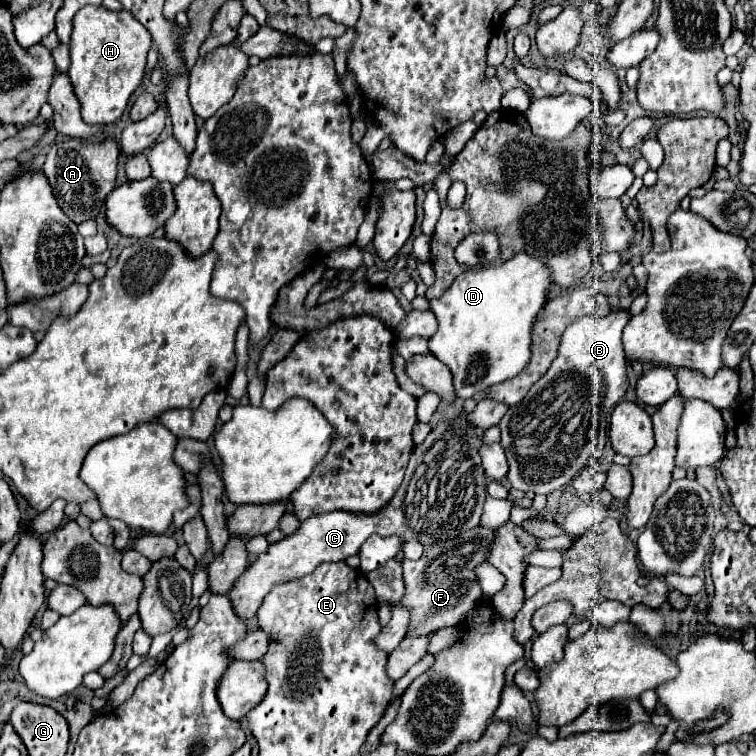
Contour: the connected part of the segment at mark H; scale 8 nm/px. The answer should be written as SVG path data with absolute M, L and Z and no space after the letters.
M95 5L79 9L73 19L69 43L71 65L67 75L81 103L81 115L85 123L109 125L121 117L129 103L129 97L145 75L149 47L149 31L127 11L109 11Z

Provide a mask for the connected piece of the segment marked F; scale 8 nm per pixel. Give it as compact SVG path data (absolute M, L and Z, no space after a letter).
M479 525L463 531L463 535L457 535L455 539L437 543L417 561L405 559L401 563L407 591L401 605L411 607L411 627L407 627L407 637L421 637L443 627L463 623L467 611L473 609L481 597L481 587L473 569L485 561L493 539L495 531Z

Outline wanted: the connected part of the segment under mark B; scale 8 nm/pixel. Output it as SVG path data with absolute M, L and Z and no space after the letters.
M613 311L603 319L581 317L571 323L561 335L559 355L553 361L551 369L531 387L527 397L515 407L509 407L501 419L501 447L505 449L509 461L507 479L511 487L525 493L533 491L535 495L549 495L567 483L589 463L595 455L599 457L605 447L605 417L621 401L627 391L627 359L621 345L621 331L629 321L627 311Z

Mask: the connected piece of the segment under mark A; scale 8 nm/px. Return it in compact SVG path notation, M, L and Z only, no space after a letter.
M113 137L103 141L87 141L87 139L67 139L61 147L51 149L47 153L47 161L43 165L43 173L47 175L53 193L59 201L59 207L67 217L75 223L83 223L87 219L95 219L105 205L105 197L115 187L117 181L117 159L119 159L119 143Z

